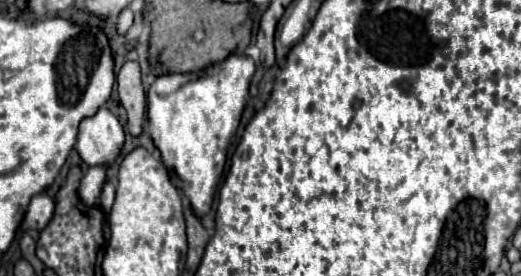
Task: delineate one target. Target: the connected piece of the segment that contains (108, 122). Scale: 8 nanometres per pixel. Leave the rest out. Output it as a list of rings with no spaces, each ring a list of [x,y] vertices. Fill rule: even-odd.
[[[102,107],[94,117],[80,123],[76,151],[86,167],[110,169],[120,157],[124,147],[124,127],[120,121]]]

